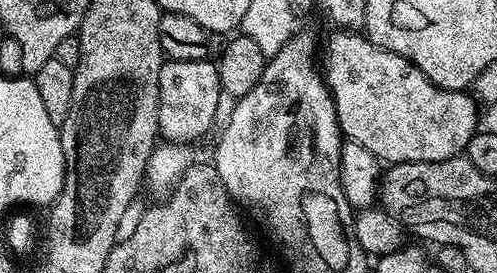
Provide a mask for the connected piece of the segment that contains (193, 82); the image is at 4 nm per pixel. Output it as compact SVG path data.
M164 60L159 80L159 131L168 142L192 143L215 125L220 95L219 67L214 60Z

